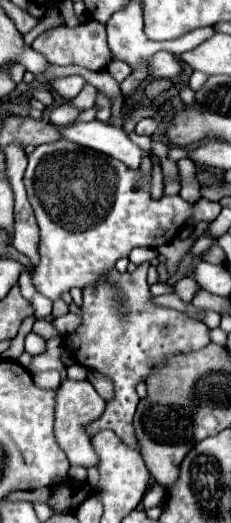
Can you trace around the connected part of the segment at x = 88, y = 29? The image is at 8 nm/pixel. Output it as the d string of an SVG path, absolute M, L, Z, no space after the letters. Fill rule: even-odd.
M94 19L82 23L76 29L70 29L66 25L50 29L46 33L38 35L36 41L32 43L32 47L36 51L40 51L44 57L48 57L48 61L54 65L82 65L82 67L92 69L92 71L104 69L106 61L110 61L110 57L112 57L108 43L106 43L106 29L102 23L98 23Z

